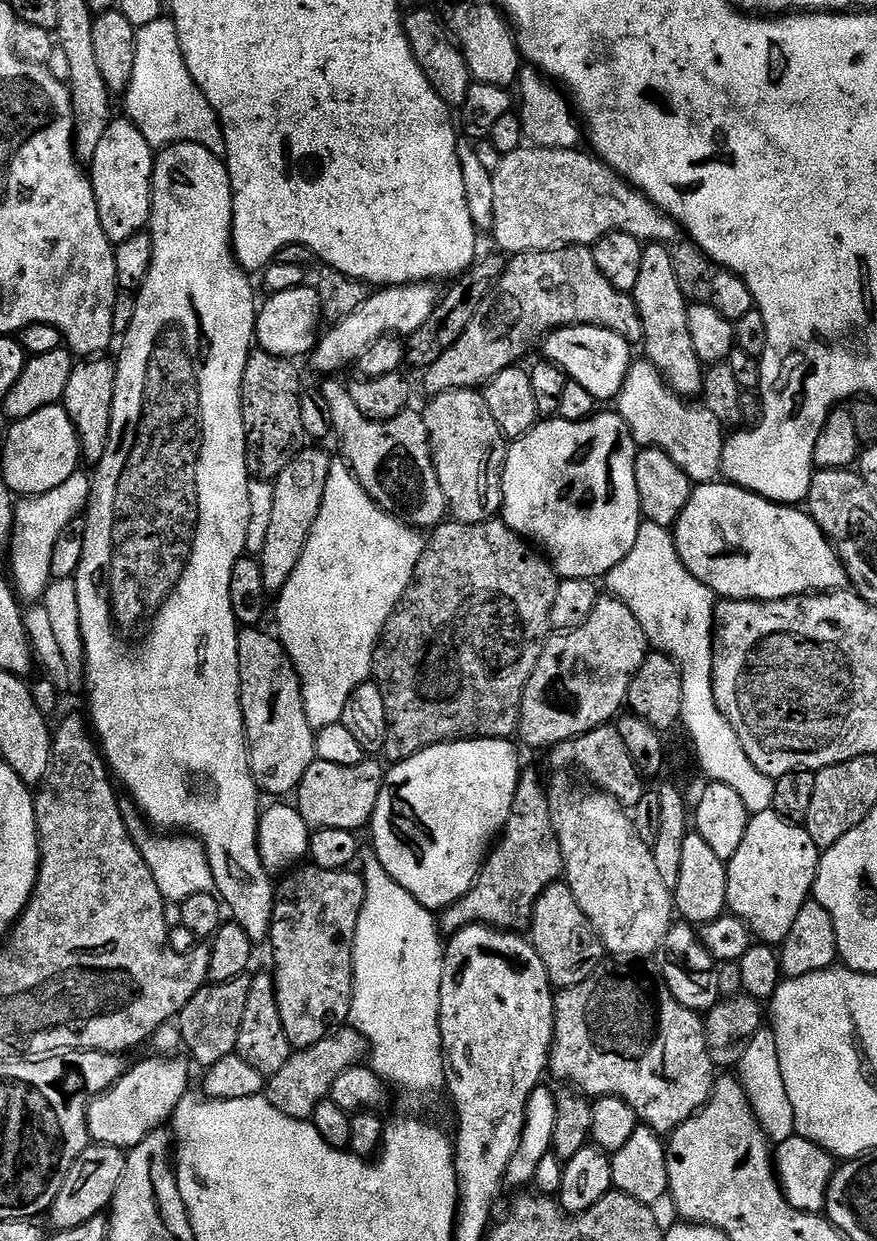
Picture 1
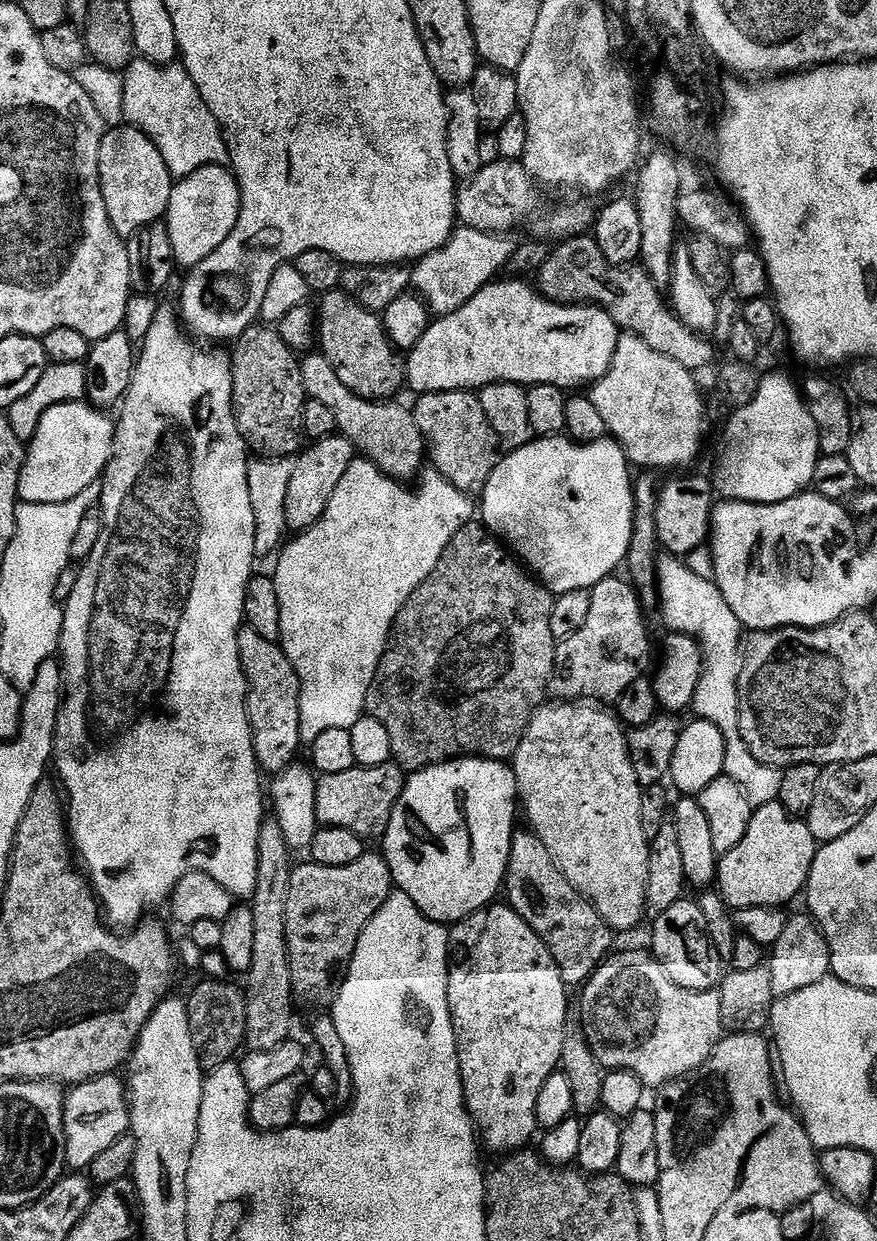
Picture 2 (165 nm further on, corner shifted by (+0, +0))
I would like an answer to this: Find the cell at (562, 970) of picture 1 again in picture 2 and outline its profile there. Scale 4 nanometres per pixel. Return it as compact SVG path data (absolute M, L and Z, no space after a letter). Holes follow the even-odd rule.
M531 830L520 831L513 831L512 834L512 849L508 859L506 877L507 903L531 926L534 934L538 934L538 938L542 938L542 942L548 947L554 958L565 984L584 986L588 983L589 978L600 969L600 965L609 959L610 953L613 951L613 949L611 950L613 929L609 928L606 921L598 914L596 907L565 878L562 870L556 864L556 859L550 854L550 850L546 850L542 838L538 838Z

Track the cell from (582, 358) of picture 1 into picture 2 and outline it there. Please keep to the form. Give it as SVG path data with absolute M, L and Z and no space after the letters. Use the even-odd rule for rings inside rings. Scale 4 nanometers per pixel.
M497 279L495 282L487 284L482 290L478 290L478 294L474 294L474 298L470 298L470 302L466 302L456 312L451 312L448 316L433 319L432 325L426 330L426 334L422 334L422 342L418 342L418 346L414 346L407 353L406 384L409 389L413 388L416 394L426 392L458 392L461 390L479 390L491 384L510 382L511 384L522 384L525 386L549 384L550 386L558 386L565 390L584 390L598 383L606 375L614 362L616 347L622 335L621 329L617 328L614 318L610 318L610 314L606 314L602 309L595 306L557 304L555 300L548 300L546 297L541 296L533 285L531 288L530 285L523 284L525 282L523 279L504 279Z

